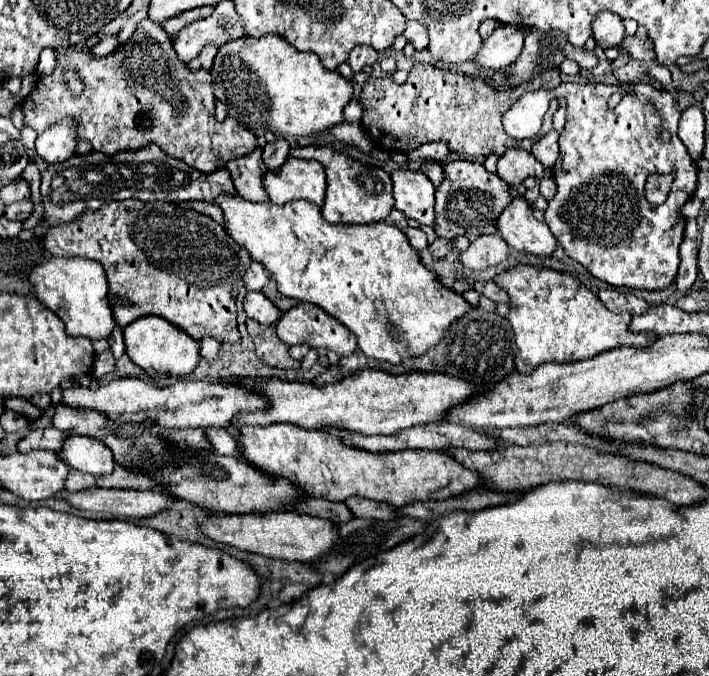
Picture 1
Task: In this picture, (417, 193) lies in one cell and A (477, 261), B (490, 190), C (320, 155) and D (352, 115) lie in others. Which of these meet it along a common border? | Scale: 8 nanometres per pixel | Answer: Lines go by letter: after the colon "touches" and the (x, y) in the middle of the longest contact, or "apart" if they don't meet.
A: apart
B: touches (434, 207)
C: touches (392, 190)
D: apart

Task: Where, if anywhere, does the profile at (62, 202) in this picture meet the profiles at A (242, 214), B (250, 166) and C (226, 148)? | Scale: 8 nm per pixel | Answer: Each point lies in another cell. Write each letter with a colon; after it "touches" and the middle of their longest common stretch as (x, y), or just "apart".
A: touches (224, 195)
B: touches (232, 179)
C: touches (164, 153)

